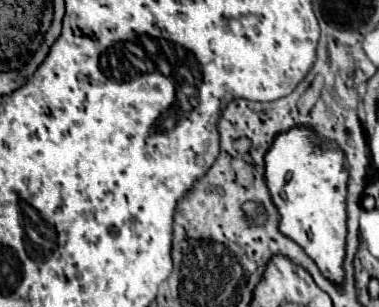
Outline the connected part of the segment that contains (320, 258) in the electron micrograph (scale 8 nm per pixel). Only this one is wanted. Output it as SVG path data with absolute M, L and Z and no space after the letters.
M295 127L277 135L265 157L265 179L279 207L281 223L279 229L293 239L303 251L317 263L319 271L333 285L343 285L345 271L345 235L347 235L347 215L345 215L345 191L347 173L343 171L343 155L317 145L309 129Z

